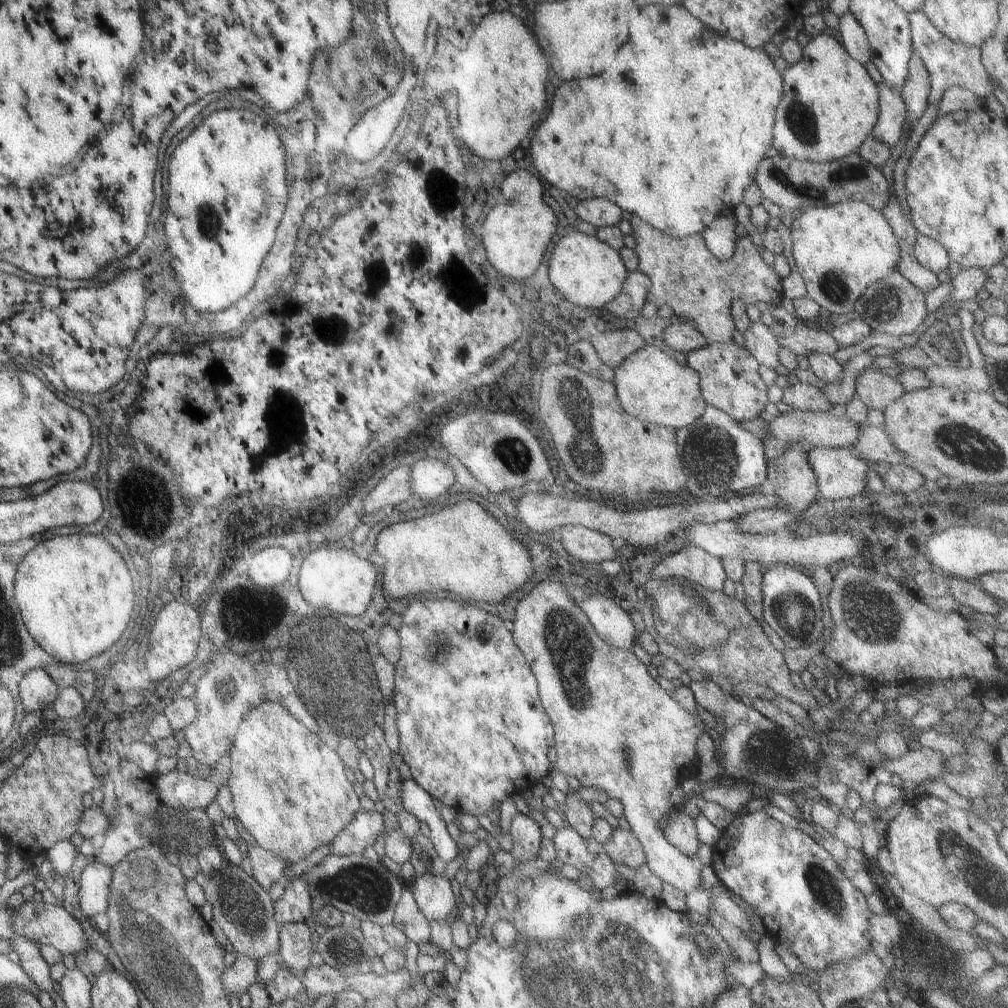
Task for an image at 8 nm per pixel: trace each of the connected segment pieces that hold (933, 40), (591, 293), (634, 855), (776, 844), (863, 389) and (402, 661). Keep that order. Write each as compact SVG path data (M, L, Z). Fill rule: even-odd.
M915 10L906 14L910 28L910 39L912 42L912 55L923 62L928 74L930 87L926 98L927 104L937 104L942 97L943 91L949 86L964 88L974 94L977 98L985 99L994 96L995 87L989 80L987 70L980 62L980 48L976 46L963 46L959 42L949 40L927 20L922 10Z
M571 230L553 246L551 256L547 277L555 290L559 290L569 302L585 308L600 308L619 294L627 273L619 251L599 242L593 235Z
M620 827L613 828L611 838L607 838L602 844L604 853L615 864L625 864L627 868L635 870L643 866L645 857L639 844L639 839L630 830L623 830Z
M763 811L755 812L740 812L734 815L733 820L719 833L719 840L712 846L711 866L717 877L718 883L726 888L728 893L739 896L752 912L757 914L762 924L764 925L764 932L773 940L774 943L783 944L796 959L805 966L805 970L821 972L823 968L827 968L833 962L839 960L855 960L863 948L871 946L872 939L867 932L867 918L872 915L871 910L867 905L867 898L865 892L852 884L847 873L845 873L840 866L831 858L829 853L818 844L811 840L811 838L801 829L793 828L791 826L783 825L779 821L767 816Z
M865 368L859 372L859 376L853 380L854 397L859 399L867 408L875 408L883 411L889 402L899 398L903 394L903 386L895 380L895 377L887 376L878 369Z
M425 598L425 600L411 599L401 612L401 624L397 628L399 646L401 646L400 657L394 664L394 685L389 701L395 707L398 734L398 754L403 762L409 767L411 778L429 796L439 800L441 804L455 808L456 812L471 814L473 816L486 816L493 806L499 807L501 802L516 793L522 794L539 784L541 778L549 772L547 750L553 744L553 730L543 707L541 706L536 680L527 666L521 651L515 646L512 634L505 629L503 621L499 616L491 616L491 613L477 610L473 604L459 602L459 599ZM409 626L421 628L421 636L417 638L417 644L425 647L409 647Z

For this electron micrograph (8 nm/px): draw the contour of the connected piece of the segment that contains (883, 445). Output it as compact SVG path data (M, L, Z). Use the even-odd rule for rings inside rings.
M859 422L859 432L852 446L847 446L851 456L859 458L866 465L876 462L897 464L900 462L899 450L891 444L889 436L883 432L882 426Z

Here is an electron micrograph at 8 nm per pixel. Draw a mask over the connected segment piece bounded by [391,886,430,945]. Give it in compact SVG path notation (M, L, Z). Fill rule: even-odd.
M405 886L403 892L401 892L399 902L395 905L391 923L399 932L405 935L407 941L414 942L417 945L419 942L429 940L428 920L419 912L412 892L405 890Z

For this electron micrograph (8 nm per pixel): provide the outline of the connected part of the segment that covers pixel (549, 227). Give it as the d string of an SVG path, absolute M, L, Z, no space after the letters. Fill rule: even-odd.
M515 170L501 180L499 186L501 202L495 204L480 224L480 244L484 248L484 257L499 274L509 278L527 278L531 276L541 259L551 236L555 232L555 214L541 199L541 182L539 178L525 172ZM503 198L507 202L503 202Z

